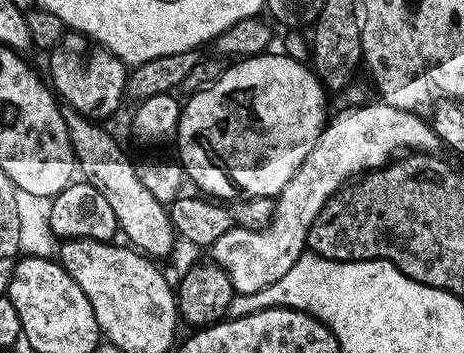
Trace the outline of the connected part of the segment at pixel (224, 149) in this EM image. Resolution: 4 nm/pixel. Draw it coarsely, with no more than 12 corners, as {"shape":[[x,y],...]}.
{"shape":[[266,51],[184,102],[186,178],[272,197],[327,124],[305,61]]}

